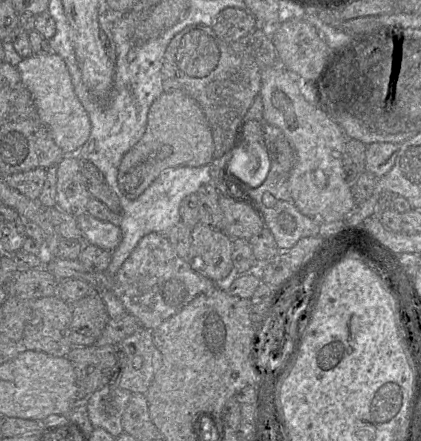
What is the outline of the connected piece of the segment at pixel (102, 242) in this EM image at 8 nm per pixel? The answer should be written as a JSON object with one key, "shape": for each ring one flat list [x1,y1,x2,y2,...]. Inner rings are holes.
{"shape":[[88,212,76,217,76,221,85,244,112,252,122,240,122,231,116,223,101,221]]}

